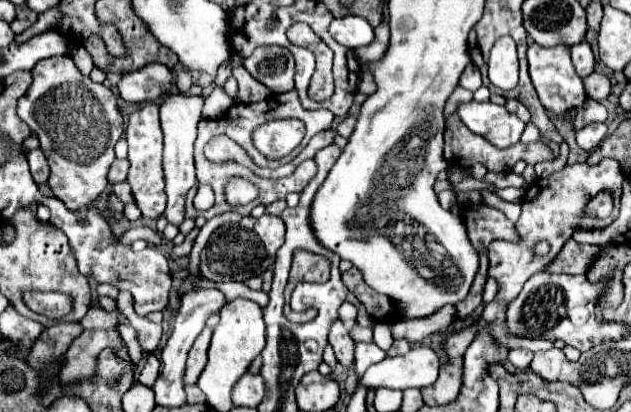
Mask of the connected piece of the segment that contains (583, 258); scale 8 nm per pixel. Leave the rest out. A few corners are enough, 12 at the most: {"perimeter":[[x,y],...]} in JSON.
{"perimeter":[[569,238],[547,272],[585,274],[599,246]]}

